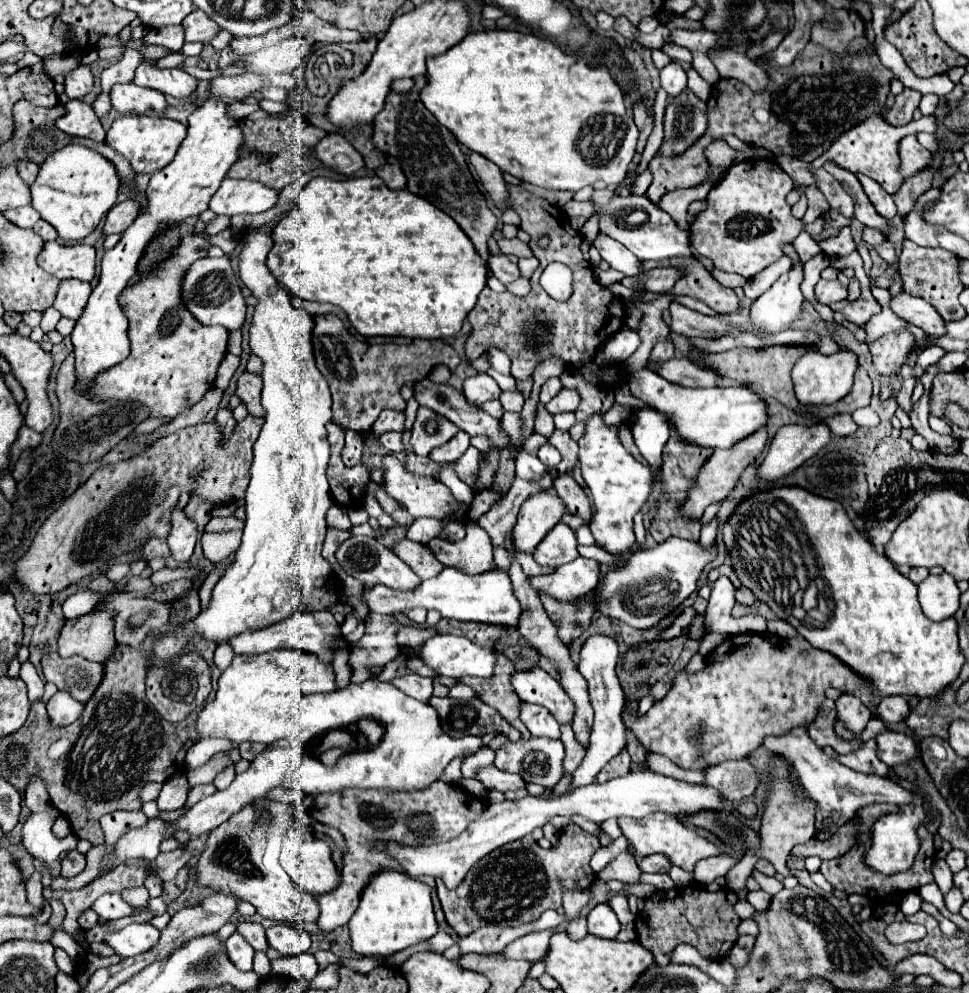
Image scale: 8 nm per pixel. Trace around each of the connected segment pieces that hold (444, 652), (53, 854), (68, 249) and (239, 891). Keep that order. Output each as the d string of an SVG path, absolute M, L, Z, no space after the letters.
M434 636L418 648L420 660L438 674L462 678L468 672L492 676L494 648L482 648L462 636Z
M48 808L46 812L32 814L26 820L24 830L22 830L22 840L24 840L26 850L34 858L40 858L50 866L52 878L60 874L60 854L78 844L78 840L72 834L68 834L66 838L54 836L52 824L58 816L60 816L60 812L56 808Z
M46 242L38 264L52 276L64 278L78 278L90 282L94 278L94 248L86 244L70 244L62 246L58 242Z
M252 804L242 808L242 812L232 814L226 824L208 832L206 846L200 852L198 864L194 866L194 876L198 884L210 886L218 892L234 892L240 900L254 904L262 918L276 922L316 922L318 904L312 894L296 888L292 878L284 872L278 862L278 850L270 846L270 834L276 826L276 816L272 812L258 812Z

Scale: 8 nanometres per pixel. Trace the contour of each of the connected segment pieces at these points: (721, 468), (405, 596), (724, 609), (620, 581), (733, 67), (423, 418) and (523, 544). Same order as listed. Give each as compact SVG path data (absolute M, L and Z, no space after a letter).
M760 428L758 432L754 432L752 436L736 442L734 446L730 446L728 450L714 450L712 456L706 460L706 464L700 468L698 472L698 478L696 478L696 486L692 486L688 490L688 498L684 500L684 504L680 506L680 512L684 512L684 516L688 516L688 520L700 520L704 510L710 506L710 504L718 504L722 502L724 498L730 496L730 492L734 490L734 486L738 484L738 478L740 474L744 472L744 468L748 464L752 464L752 460L764 450L766 446L766 440L768 440L768 434L766 434L766 428Z
M442 568L442 572L430 580L420 582L416 592L396 592L384 584L376 584L372 588L364 588L362 594L370 612L378 614L392 614L392 612L408 612L412 608L426 608L438 610L442 618L450 620L472 620L472 622L486 622L486 624L500 624L500 626L516 626L522 606L512 594L512 584L506 570L490 568L488 572L468 576L460 572L460 568Z
M720 576L712 584L712 594L708 600L708 608L704 614L704 630L706 634L718 632L724 636L734 635L736 632L767 632L767 620L761 615L749 614L739 619L730 618L734 606L734 586L726 576Z
M674 536L656 548L638 548L630 560L626 560L622 566L614 566L614 570L606 574L600 598L596 598L596 608L604 616L624 620L632 628L648 630L696 590L702 568L714 556L714 546L710 550L702 550L696 542L680 540Z
M710 50L710 60L722 78L734 78L752 88L752 92L762 92L768 86L768 74L764 68L750 60L742 52L726 52L726 50Z
M420 406L412 428L410 444L418 456L428 456L432 448L446 444L452 436L456 436L456 432L458 428L450 420L426 406Z
M540 492L536 496L530 496L522 504L518 520L510 532L514 550L532 554L548 530L560 522L562 514L564 504L554 492Z

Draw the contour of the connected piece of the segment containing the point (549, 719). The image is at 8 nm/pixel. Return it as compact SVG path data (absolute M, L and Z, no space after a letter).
M522 702L520 704L520 720L526 724L532 736L548 736L560 738L560 728L556 718L548 712L548 708L540 708L536 704Z

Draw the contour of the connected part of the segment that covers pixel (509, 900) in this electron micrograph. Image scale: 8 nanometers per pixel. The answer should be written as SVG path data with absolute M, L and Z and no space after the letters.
M576 824L566 826L558 844L550 850L540 848L532 836L508 842L478 860L468 876L464 876L460 888L446 888L442 880L436 880L444 916L458 936L468 936L486 924L518 926L536 920L548 908L560 910L566 890L586 890L594 882L596 874L590 868L590 858L596 848L598 838Z

